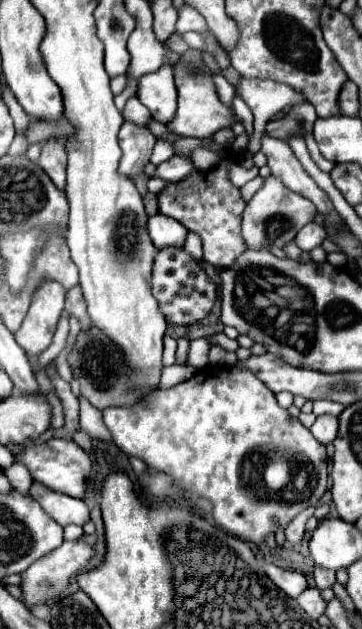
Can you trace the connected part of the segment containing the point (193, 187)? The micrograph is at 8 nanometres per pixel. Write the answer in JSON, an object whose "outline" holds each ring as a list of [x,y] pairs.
{"outline":[[[213,142],[213,150],[223,154],[223,162],[209,172],[197,172],[185,178],[185,182],[169,184],[159,194],[159,212],[169,218],[175,218],[189,232],[199,234],[199,238],[203,240],[205,262],[209,264],[217,262],[217,266],[231,266],[233,260],[247,248],[241,236],[241,214],[245,208],[245,200],[241,198],[239,188],[235,188],[227,178],[225,162],[231,160],[229,152],[221,150],[215,142]]]}

